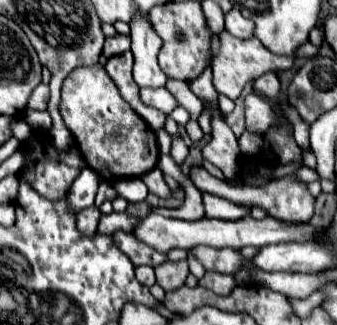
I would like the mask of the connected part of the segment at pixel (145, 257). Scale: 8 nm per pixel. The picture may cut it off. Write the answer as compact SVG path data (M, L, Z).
M115 231L113 235L113 243L131 259L131 263L137 265L151 265L157 267L163 261L167 261L167 255L157 253L155 249L151 249L149 245L143 245L133 233L125 233L125 231Z

